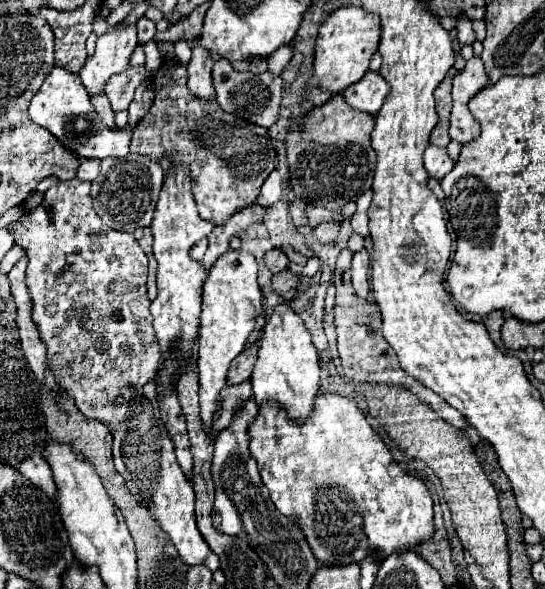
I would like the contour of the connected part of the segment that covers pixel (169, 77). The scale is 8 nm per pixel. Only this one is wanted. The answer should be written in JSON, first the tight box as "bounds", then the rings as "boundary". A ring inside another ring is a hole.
{"bounds":[130,59,276,225],"boundary":[[[178,59],[166,61],[150,79],[154,81],[154,103],[150,111],[134,127],[130,147],[150,147],[148,157],[152,161],[160,161],[162,157],[166,157],[172,165],[186,163],[190,167],[192,193],[194,193],[194,201],[198,205],[200,217],[206,221],[212,221],[214,225],[224,225],[236,211],[242,211],[256,201],[262,183],[268,179],[270,171],[276,165],[276,151],[272,147],[268,131],[264,127],[252,125],[240,117],[234,117],[222,111],[216,99],[206,101],[196,97],[186,85],[186,79],[188,79],[186,65],[180,63]],[[186,151],[198,151],[198,159],[190,161]]]}

